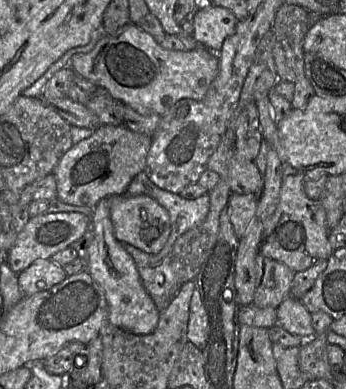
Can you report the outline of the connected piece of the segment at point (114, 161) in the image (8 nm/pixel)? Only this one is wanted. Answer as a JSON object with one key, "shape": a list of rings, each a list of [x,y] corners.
{"shape":[[[100,125],[93,134],[77,143],[61,157],[53,170],[56,198],[74,206],[94,207],[99,201],[124,194],[132,179],[145,170],[152,136],[122,125]]]}

